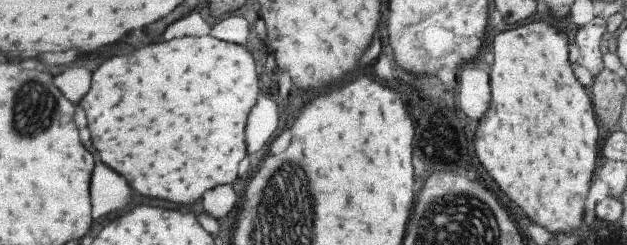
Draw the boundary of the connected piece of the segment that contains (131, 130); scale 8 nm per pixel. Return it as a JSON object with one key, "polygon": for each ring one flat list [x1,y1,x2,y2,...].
{"polygon":[[203,36,203,38,179,38,179,40,171,40,165,44,155,44,155,46,147,46,143,50,137,50,131,56,121,56,121,58,111,58,107,60,93,76,93,88,91,92,80,102,79,108,83,108,87,112,89,118,89,130,93,134,93,142,95,148,101,152,101,158,107,166,111,166,115,172,123,174,129,184,143,196,151,196,151,198,163,198,163,200,171,200,177,204,195,204,197,200,203,198,203,194,207,190,213,190,219,184,233,184,239,174,239,164,241,160,247,156,247,146,245,146,245,128,247,128,247,120,251,110,257,106,257,96,259,96,259,72,257,72,257,62,255,58,237,44,229,44,211,36]]}

